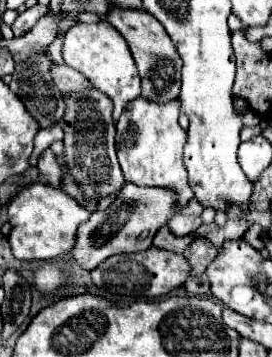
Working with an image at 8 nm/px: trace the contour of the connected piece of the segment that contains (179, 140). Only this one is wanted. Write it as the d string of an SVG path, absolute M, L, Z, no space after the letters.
M144 97L134 99L122 111L116 123L116 151L126 181L134 185L174 189L178 205L184 207L194 197L194 193L188 183L188 173L182 155L184 141L188 141L188 135L178 125L178 115L180 115L180 99L172 99L164 105L152 103Z

